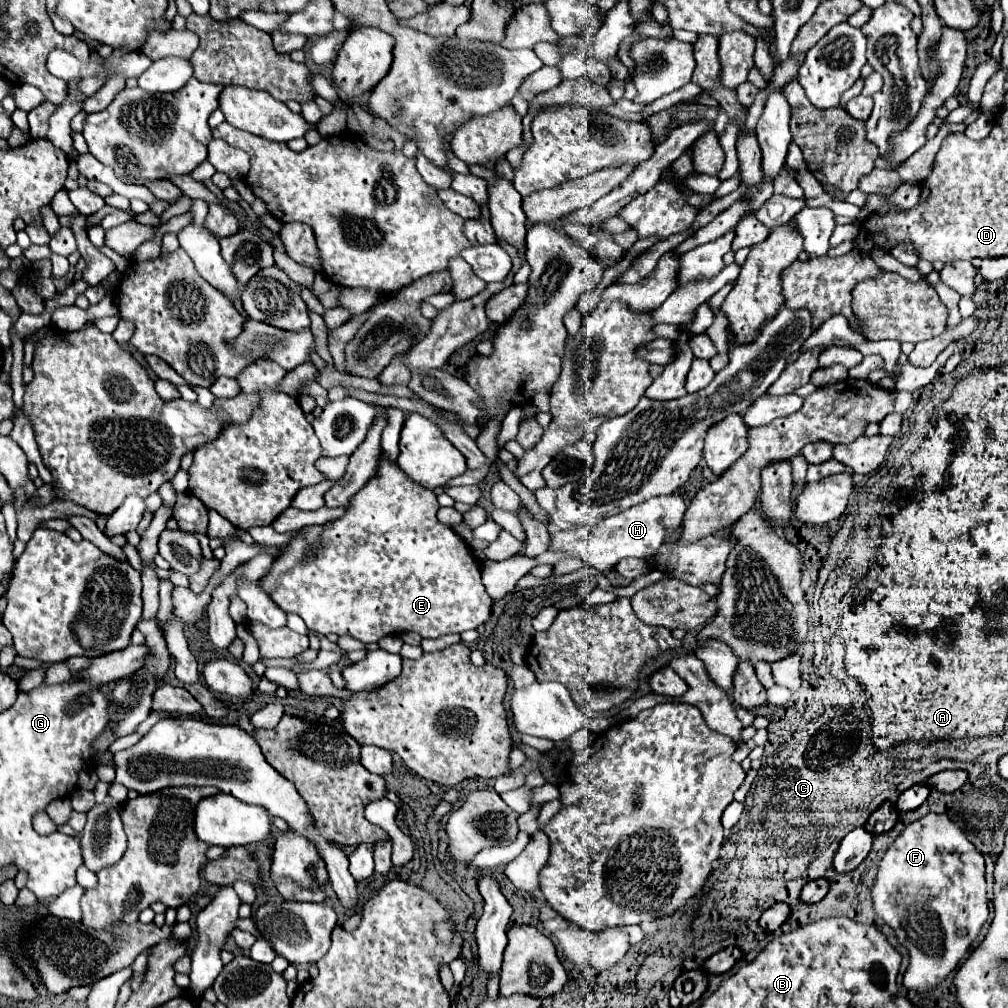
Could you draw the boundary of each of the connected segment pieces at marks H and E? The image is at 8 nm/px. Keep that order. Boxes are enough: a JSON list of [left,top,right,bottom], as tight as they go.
[[550,493,686,573],[262,457,492,643]]

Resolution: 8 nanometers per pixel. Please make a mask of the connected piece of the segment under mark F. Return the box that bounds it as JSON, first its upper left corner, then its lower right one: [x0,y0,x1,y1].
[872,813,988,993]

